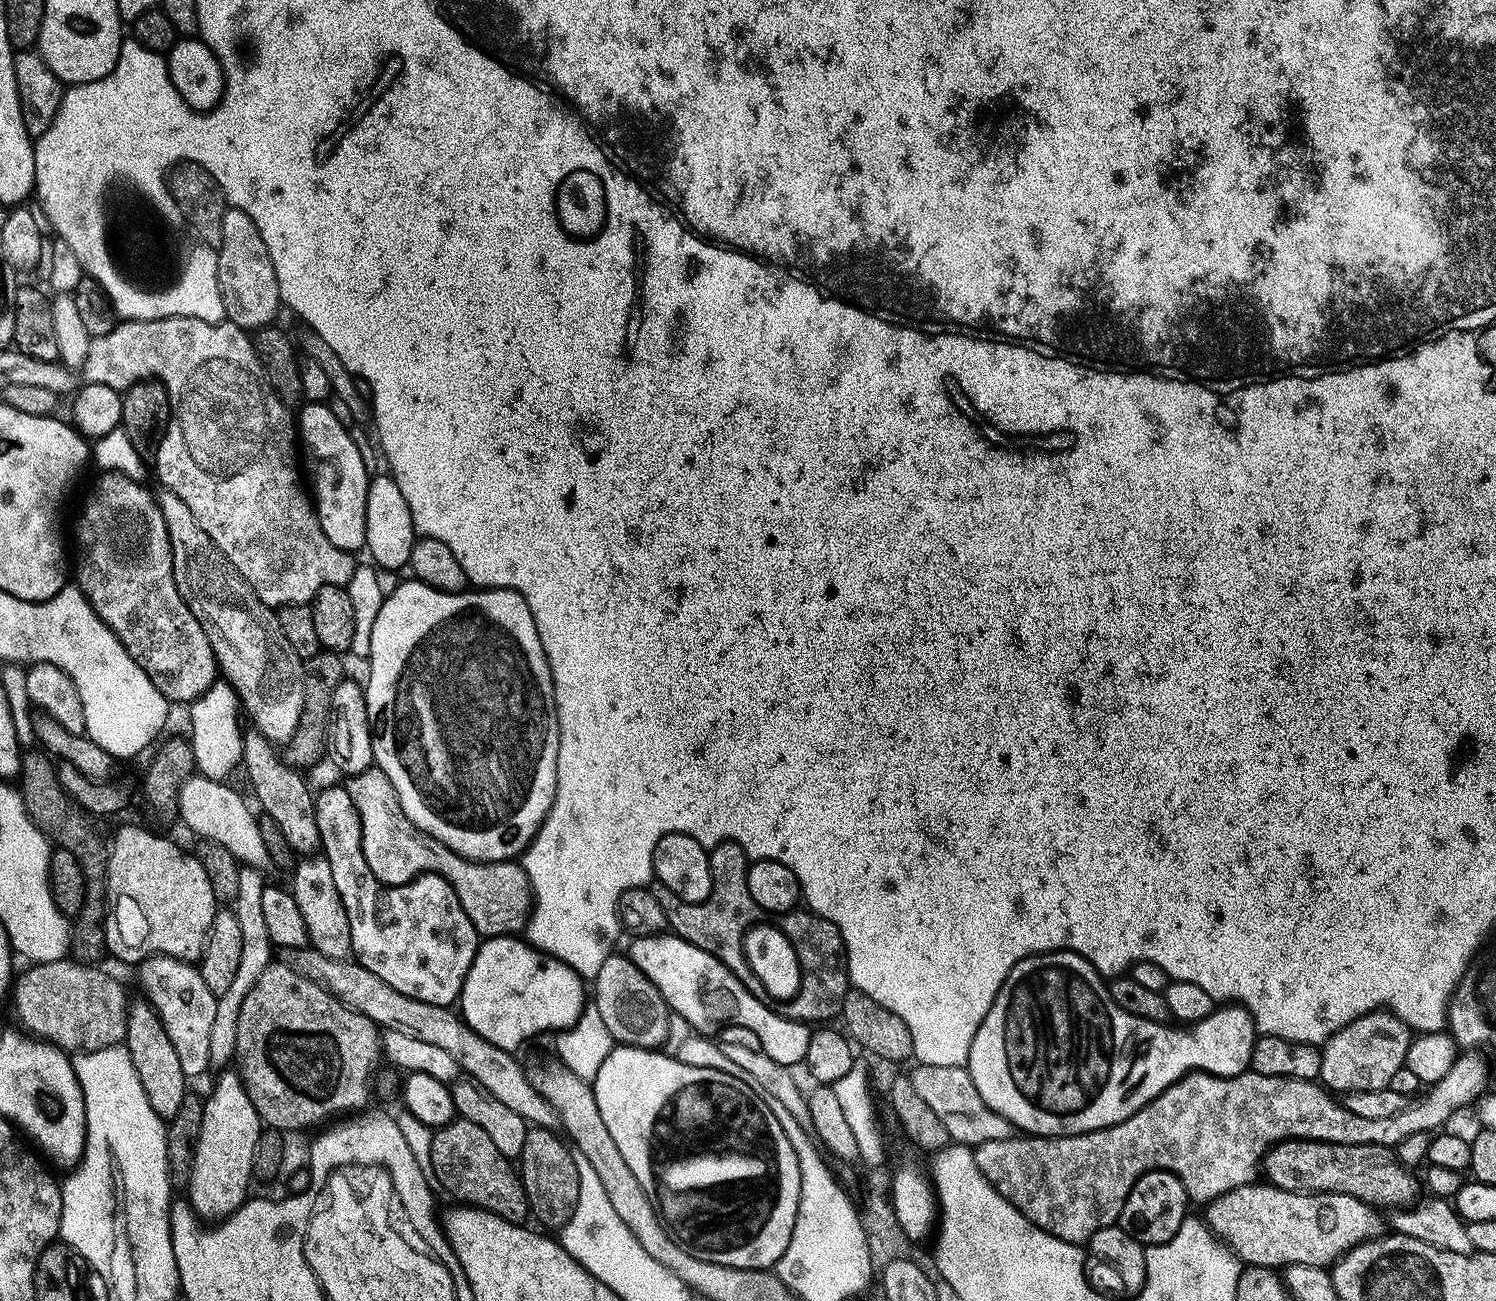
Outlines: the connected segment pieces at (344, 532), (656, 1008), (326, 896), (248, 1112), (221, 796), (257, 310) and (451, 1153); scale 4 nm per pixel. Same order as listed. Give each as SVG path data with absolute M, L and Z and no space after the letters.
M308 402L300 410L300 416L298 412L298 440L302 445L302 456L306 461L306 476L310 481L310 495L314 501L316 517L322 526L322 534L326 534L326 538L330 538L330 542L334 542L338 550L346 550L353 554L359 553L358 550L361 551L365 547L366 498L370 481L370 473L368 474L368 468L364 465L364 456L360 453L355 438L348 433L349 425L343 420L334 418L327 403Z
M613 954L602 962L598 974L594 978L596 984L596 1000L594 1007L598 1010L606 1030L610 1030L613 1041L625 1048L646 1048L656 1050L668 1036L672 1028L673 1013L668 1003L662 998L658 986L638 970L631 955Z
M308 854L296 864L296 873L292 876L290 891L298 910L302 913L302 922L306 922L308 944L318 954L326 958L346 960L352 956L350 938L350 918L346 918L346 906L342 906L342 894L334 886L334 874L330 874L330 862L323 854Z
M239 1071L222 1073L212 1088L212 1097L204 1100L202 1134L198 1134L192 1177L186 1185L186 1199L201 1221L219 1222L249 1199L254 1146L258 1146L261 1131L261 1118L254 1110L254 1102L250 1102L250 1094L246 1094Z
M194 774L181 786L180 797L176 800L179 819L184 819L185 826L193 832L194 837L224 846L226 850L230 850L230 854L236 856L238 861L247 862L253 868L267 869L268 844L264 841L263 834L260 833L260 824L252 817L243 798L229 784L223 780L211 780L201 774Z
M231 206L225 207L222 226L220 227L220 243L216 252L216 273L220 283L220 296L224 299L224 316L227 323L236 324L245 330L255 330L269 327L276 316L276 311L281 311L280 291L274 278L274 268L268 257L266 246L260 237L258 226L248 214Z
M457 1118L435 1129L431 1136L428 1160L437 1185L440 1183L454 1199L461 1200L461 1205L498 1214L511 1224L524 1224L529 1219L528 1199L517 1165L494 1147L494 1142L490 1142L490 1137L479 1126Z

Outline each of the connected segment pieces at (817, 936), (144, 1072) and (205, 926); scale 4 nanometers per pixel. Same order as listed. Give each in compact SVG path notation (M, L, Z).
M796 910L791 913L792 921L786 924L788 941L794 946L794 958L798 958L800 967L800 989L794 1000L772 1000L773 1012L789 1020L801 1022L832 1022L841 1015L844 999L850 990L848 978L848 958L844 954L842 934L834 922L823 920L811 910Z
M137 998L128 1008L128 1021L122 1024L122 1040L130 1054L130 1062L134 1062L134 1070L138 1070L138 1082L142 1082L142 1090L146 1090L146 1099L154 1106L154 1114L167 1122L178 1114L178 1106L182 1106L182 1098L189 1095L189 1077L182 1074L182 1065L178 1062L178 1054L170 1043L170 1034L166 1034L166 1026L158 1018L152 1005L143 998Z
M128 824L125 828L120 828L116 832L116 837L111 837L108 850L108 899L106 901L106 911L104 913L104 933L106 934L107 955L117 956L124 964L139 965L140 961L147 956L173 956L179 960L189 962L199 961L204 952L204 939L208 936L208 931L212 925L214 914L218 910L218 903L214 896L214 890L211 889L210 881L202 868L200 861L196 860L191 851L183 852L172 840L167 840L164 836L155 836L152 832L147 832L144 828L135 828Z

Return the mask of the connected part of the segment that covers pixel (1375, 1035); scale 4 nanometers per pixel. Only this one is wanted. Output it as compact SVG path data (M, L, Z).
M1377 1010L1362 1014L1358 1018L1354 1018L1354 1022L1342 1026L1342 1030L1338 1030L1330 1039L1324 1041L1320 1048L1322 1070L1319 1083L1333 1094L1390 1088L1390 1078L1394 1078L1394 1073L1398 1069L1405 1067L1413 1039L1413 1029L1409 1028L1408 1024L1402 1022L1402 1018L1398 1018L1393 1012Z

